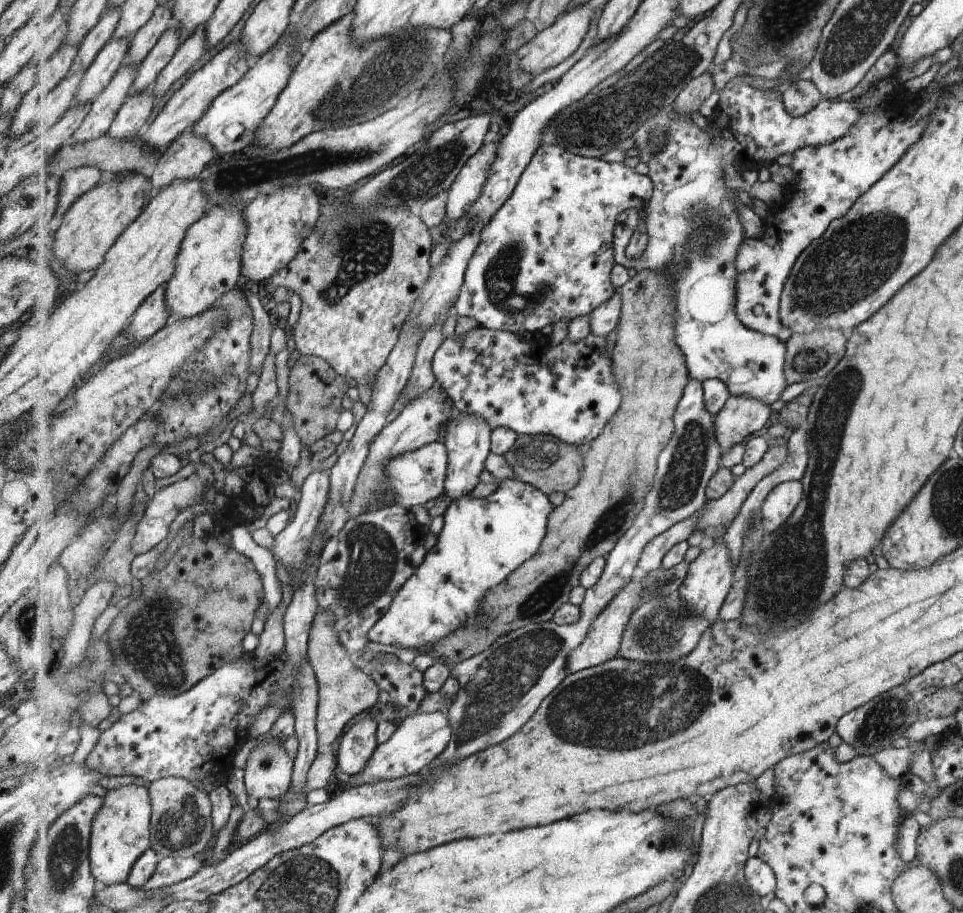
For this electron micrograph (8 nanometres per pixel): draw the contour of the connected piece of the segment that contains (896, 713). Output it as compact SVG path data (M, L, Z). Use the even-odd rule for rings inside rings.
M899 685L889 689L887 693L881 693L852 713L846 714L837 725L837 734L843 742L852 744L861 755L874 756L881 749L889 748L889 744L895 738L899 738L911 722L919 719L915 700L904 689L904 685Z

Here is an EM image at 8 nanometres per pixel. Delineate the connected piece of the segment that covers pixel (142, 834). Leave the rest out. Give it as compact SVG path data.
M131 782L106 792L102 809L91 824L90 863L97 882L105 886L128 882L137 859L152 848L151 824L152 799L145 786Z

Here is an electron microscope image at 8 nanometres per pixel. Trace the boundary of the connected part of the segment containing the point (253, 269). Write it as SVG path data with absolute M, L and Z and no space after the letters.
M287 186L273 194L259 194L247 205L245 222L248 223L248 238L242 255L243 281L267 282L277 271L287 268L320 222L322 208L313 186Z

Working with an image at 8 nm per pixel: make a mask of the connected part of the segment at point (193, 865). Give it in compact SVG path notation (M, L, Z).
M200 855L181 858L164 858L158 864L155 874L141 888L146 891L171 886L189 880L205 866Z

